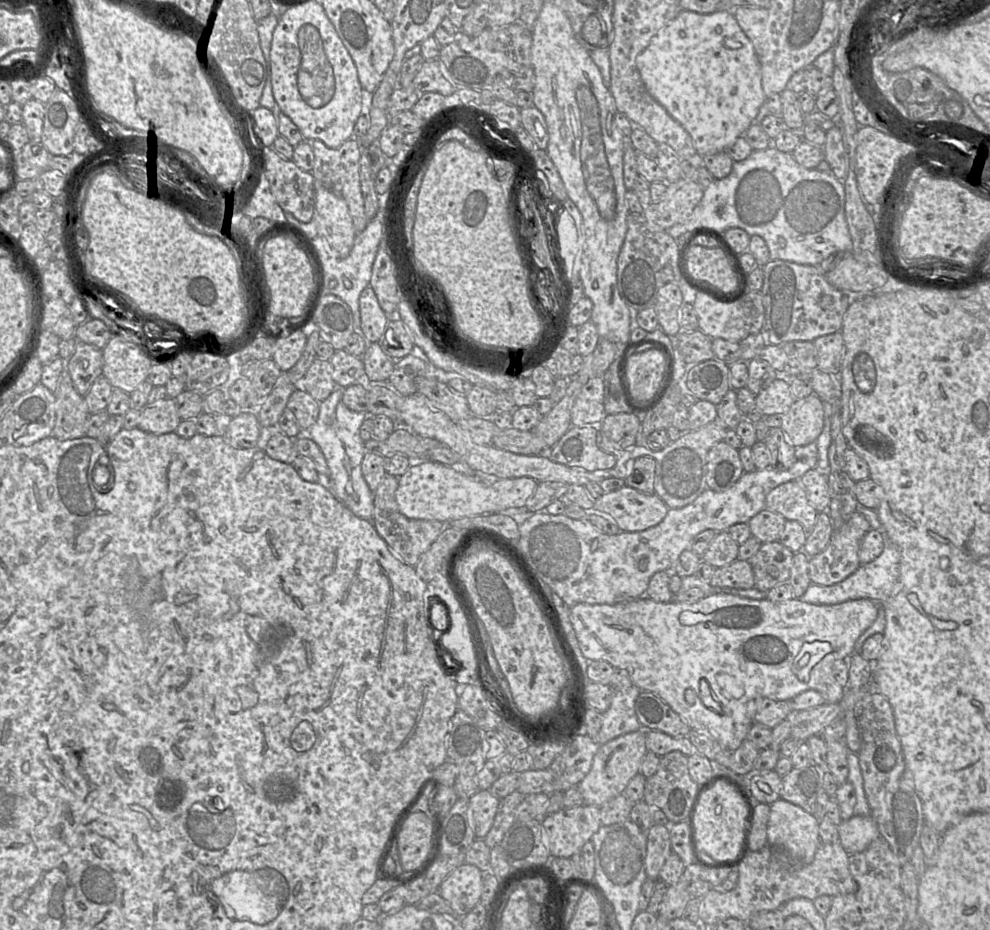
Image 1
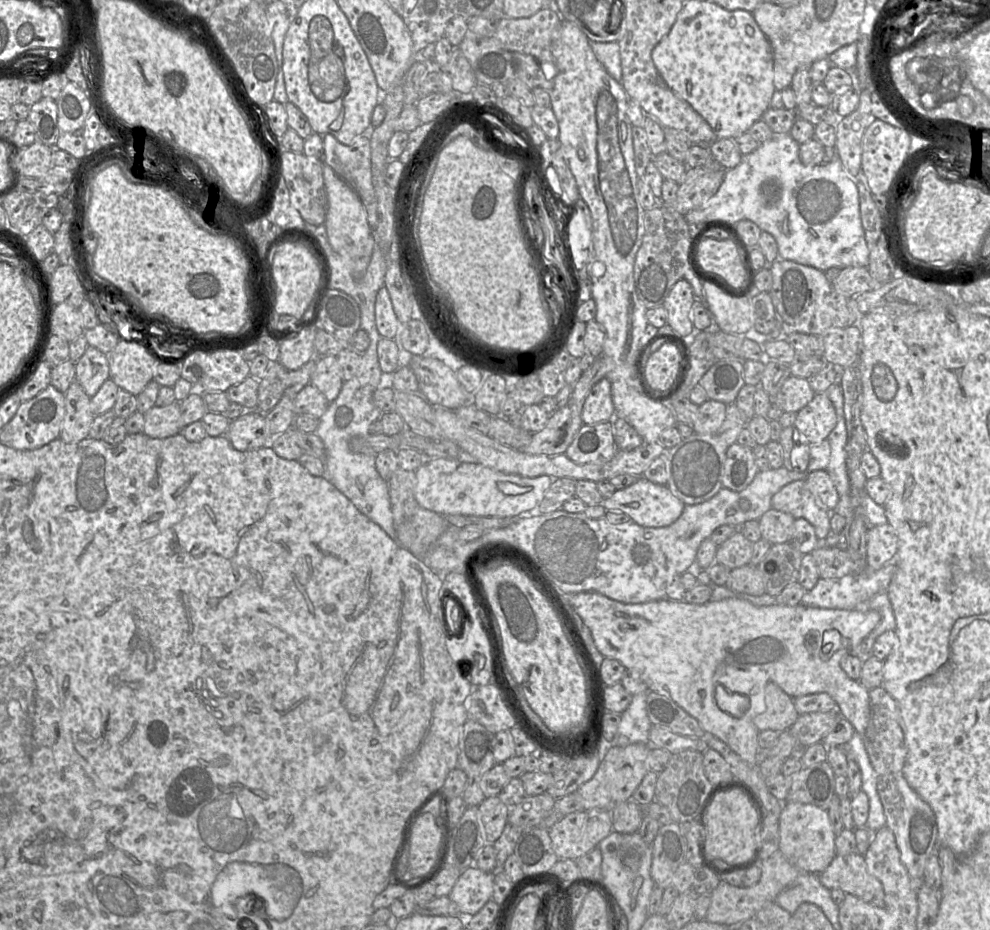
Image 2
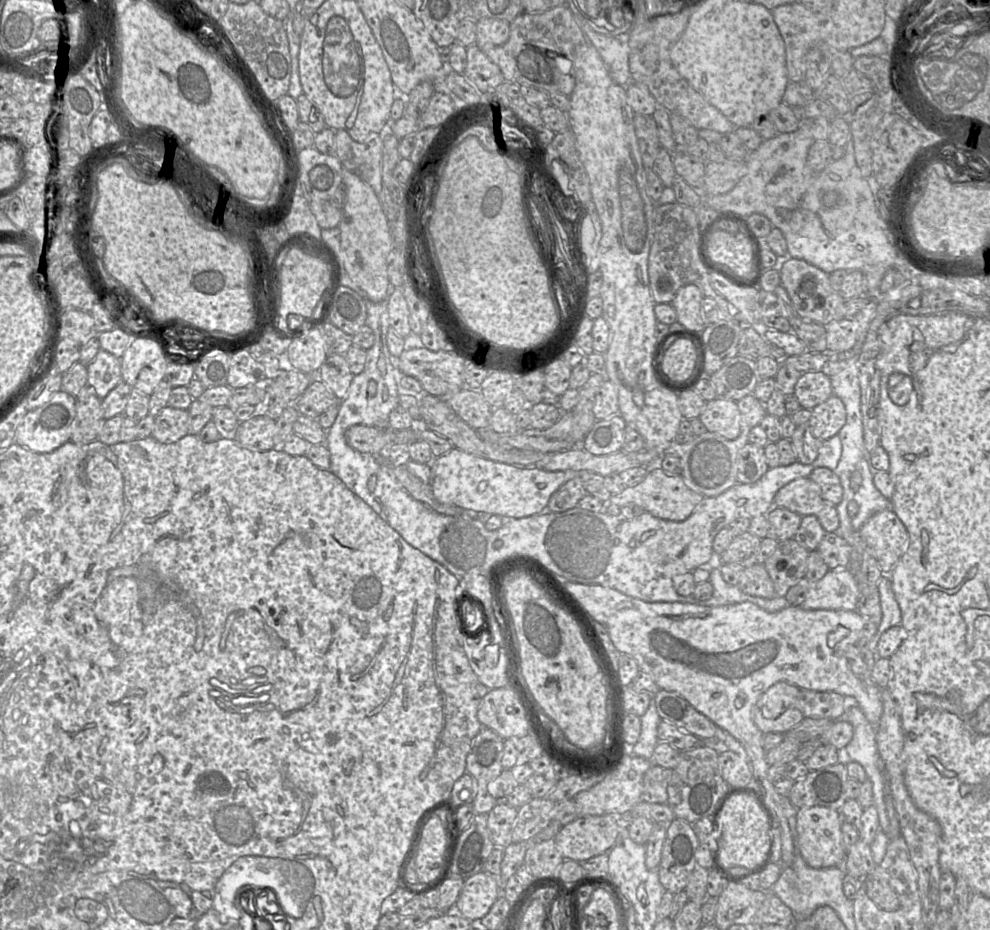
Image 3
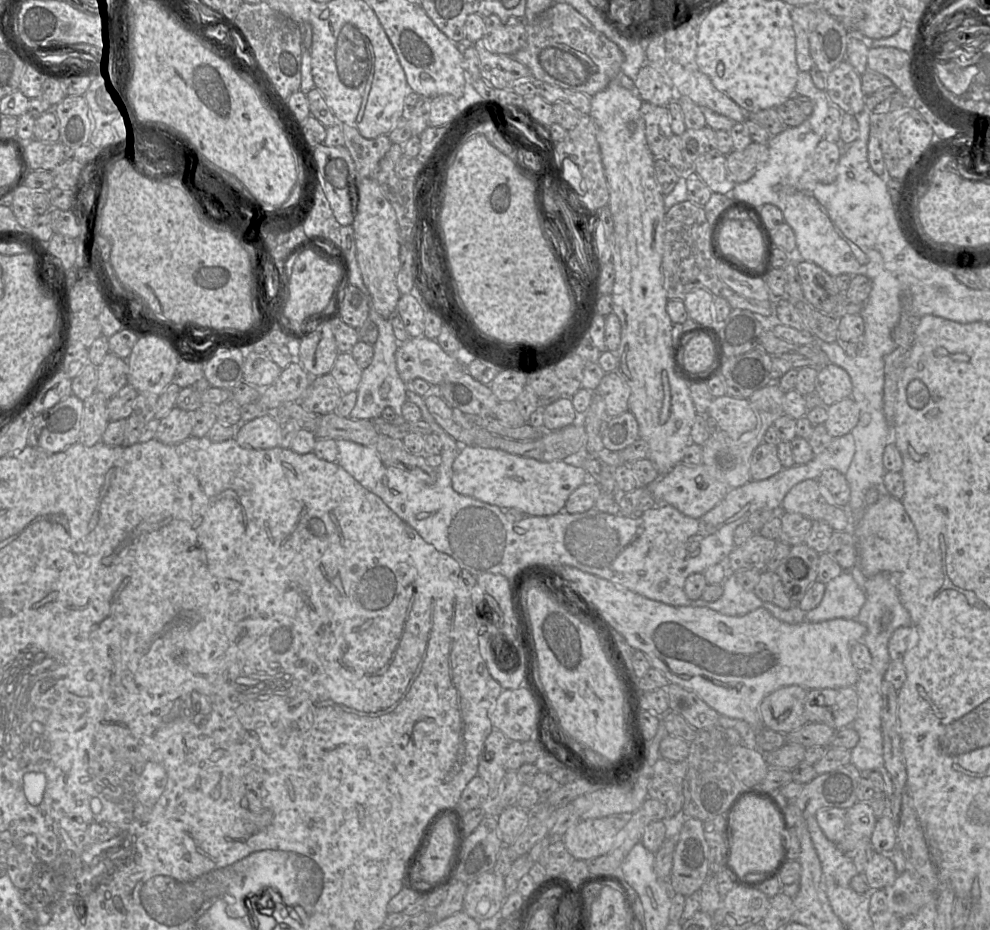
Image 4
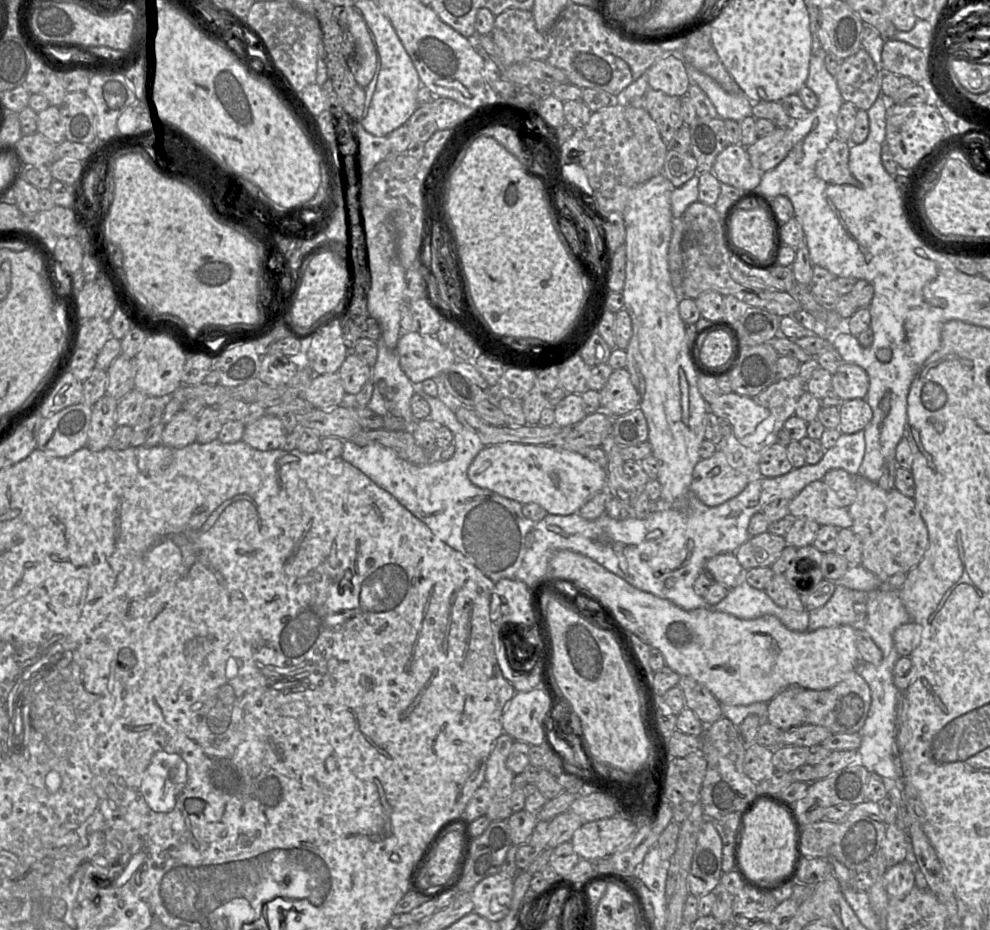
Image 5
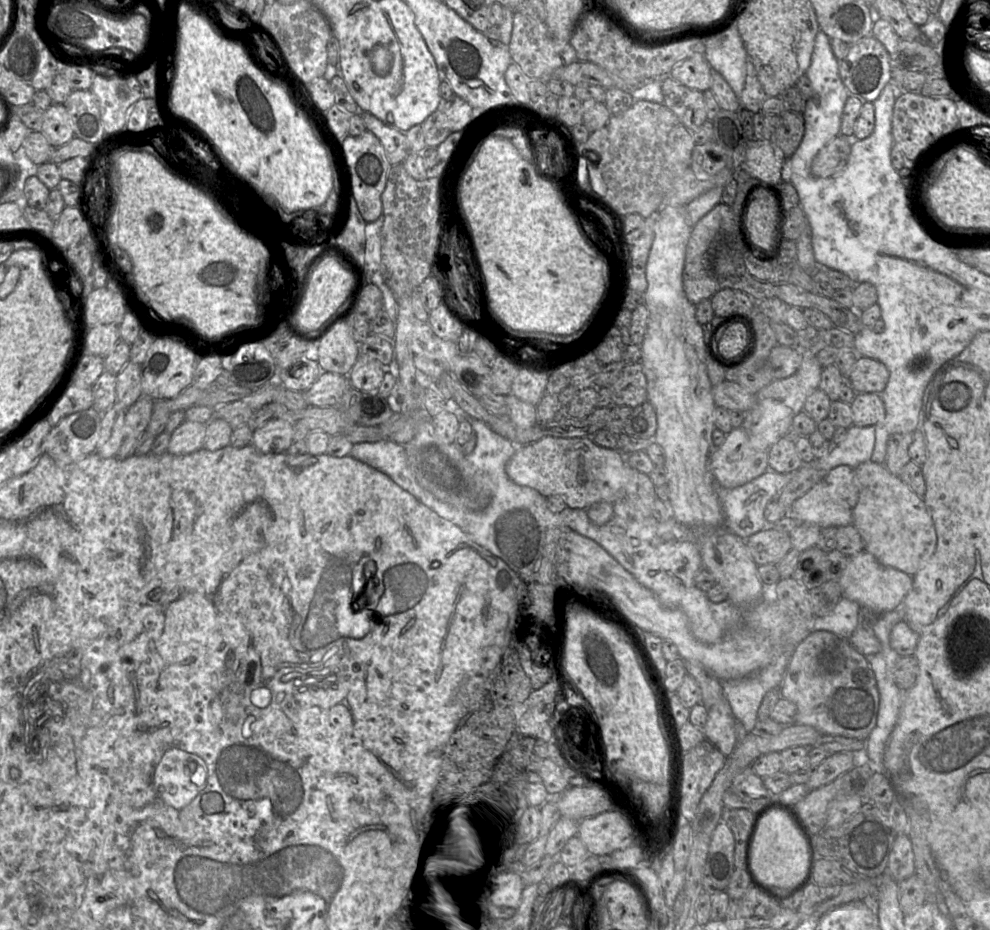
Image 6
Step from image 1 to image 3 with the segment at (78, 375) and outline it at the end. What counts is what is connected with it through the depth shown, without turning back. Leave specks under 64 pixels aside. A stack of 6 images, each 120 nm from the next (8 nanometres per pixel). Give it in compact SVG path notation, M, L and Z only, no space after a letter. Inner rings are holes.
M103 349L87 365L87 372L87 384L95 389L100 399L104 399L122 381L120 358Z

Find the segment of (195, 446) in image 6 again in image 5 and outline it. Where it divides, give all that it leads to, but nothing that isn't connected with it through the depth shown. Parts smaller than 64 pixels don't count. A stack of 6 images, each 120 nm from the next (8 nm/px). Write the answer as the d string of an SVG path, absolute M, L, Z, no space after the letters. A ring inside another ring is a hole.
M180 410L163 430L161 443L167 447L182 448L196 442L197 417Z

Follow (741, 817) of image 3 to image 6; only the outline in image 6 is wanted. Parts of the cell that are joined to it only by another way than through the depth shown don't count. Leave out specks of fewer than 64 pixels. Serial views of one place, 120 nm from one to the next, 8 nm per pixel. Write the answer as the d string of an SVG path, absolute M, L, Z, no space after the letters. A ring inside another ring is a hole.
M773 809L760 820L750 848L750 865L756 877L771 886L796 889L810 876L812 847L796 822L784 811Z

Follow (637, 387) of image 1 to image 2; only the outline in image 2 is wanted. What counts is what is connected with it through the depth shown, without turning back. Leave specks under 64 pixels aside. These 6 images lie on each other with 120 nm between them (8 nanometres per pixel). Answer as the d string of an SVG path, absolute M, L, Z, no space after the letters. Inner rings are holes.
M679 344L664 345L646 362L646 379L653 388L666 389L679 381L684 366L684 348Z

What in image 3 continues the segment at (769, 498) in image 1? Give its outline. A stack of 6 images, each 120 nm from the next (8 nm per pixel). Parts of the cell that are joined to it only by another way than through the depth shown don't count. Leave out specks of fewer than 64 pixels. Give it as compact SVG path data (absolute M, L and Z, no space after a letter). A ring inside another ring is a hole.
M799 478L782 487L775 495L774 506L817 517L826 533L835 533L839 527L836 506L823 498L820 486L810 478Z

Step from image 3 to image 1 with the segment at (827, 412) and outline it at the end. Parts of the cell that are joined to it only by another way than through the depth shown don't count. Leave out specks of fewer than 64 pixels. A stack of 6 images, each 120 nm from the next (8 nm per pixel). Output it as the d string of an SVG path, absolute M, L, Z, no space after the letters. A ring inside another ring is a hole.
M815 394L797 400L783 414L781 429L795 447L816 442L825 425L825 406Z

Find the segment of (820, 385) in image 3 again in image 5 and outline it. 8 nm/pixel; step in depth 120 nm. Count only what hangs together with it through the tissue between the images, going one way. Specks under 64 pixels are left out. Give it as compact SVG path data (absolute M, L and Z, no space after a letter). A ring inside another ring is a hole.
M844 362L832 374L831 390L842 400L865 399L869 388L867 372L860 366Z

